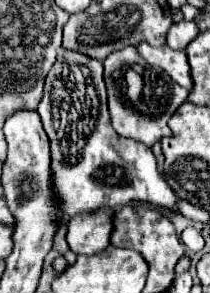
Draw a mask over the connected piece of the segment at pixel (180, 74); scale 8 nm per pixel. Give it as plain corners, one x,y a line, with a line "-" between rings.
138,43
136,45
138,53
150,63
150,65
158,65
162,67
178,85
186,87
188,91
192,89
192,79
190,79
190,67
186,61
186,53
184,51
174,51
166,45
162,47
152,47
148,43

